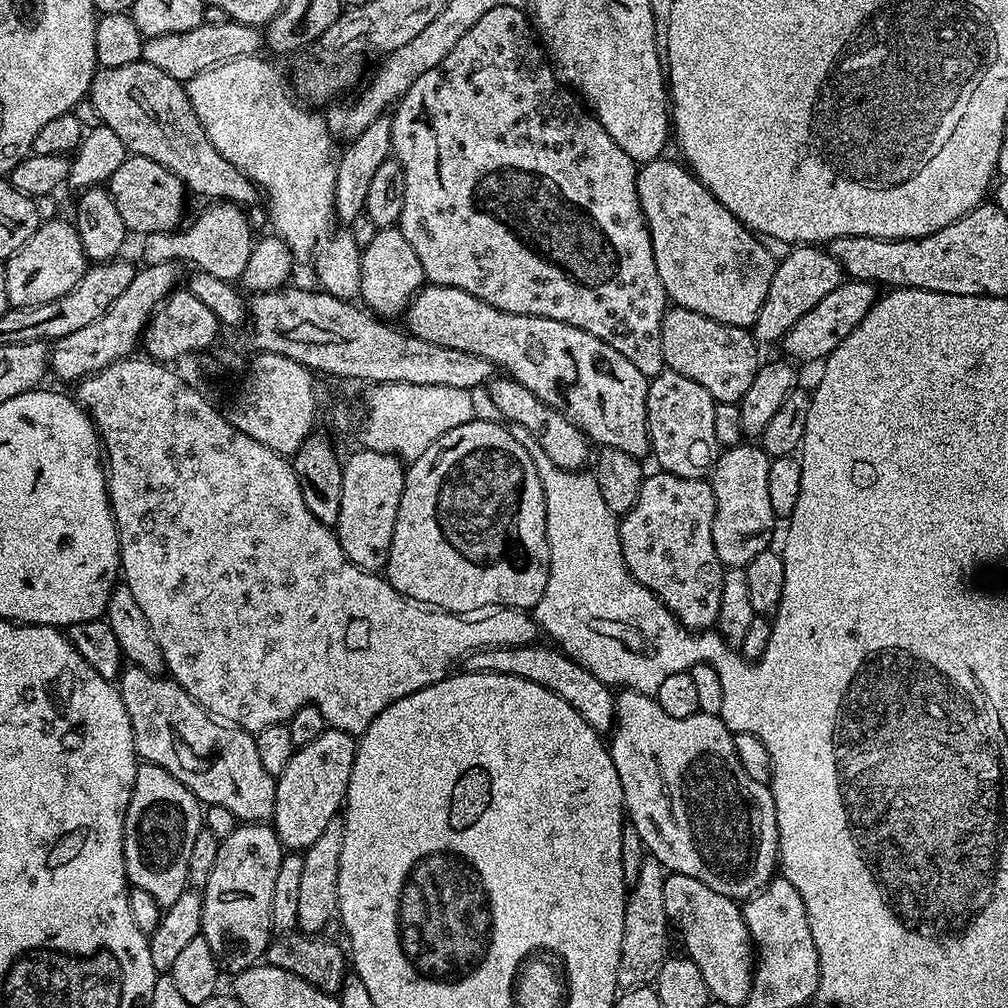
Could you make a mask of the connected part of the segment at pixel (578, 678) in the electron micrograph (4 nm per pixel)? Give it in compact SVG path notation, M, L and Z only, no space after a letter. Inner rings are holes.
M533 642L519 644L513 648L478 648L463 657L462 668L466 672L497 672L507 676L526 678L570 702L582 718L586 718L588 725L601 734L611 733L616 727L616 696L609 685L604 684L586 666L567 656L559 647L549 646L547 643ZM552 647L552 648L547 648Z

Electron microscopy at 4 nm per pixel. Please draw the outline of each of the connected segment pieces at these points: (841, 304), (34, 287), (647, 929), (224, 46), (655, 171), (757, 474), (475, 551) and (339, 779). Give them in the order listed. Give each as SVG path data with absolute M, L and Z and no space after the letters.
M845 279L837 288L830 290L830 294L826 294L826 298L822 298L822 302L814 306L814 310L806 310L806 314L802 314L802 318L798 318L794 326L790 326L782 341L783 355L793 361L823 361L860 325L877 299L877 285L867 284L865 280Z
M61 218L45 220L13 256L9 256L2 271L6 274L6 294L8 303L14 308L42 306L62 298L82 278L86 267L86 257L82 242L76 233L75 223L68 224Z
M645 855L642 870L638 870L638 882L634 882L626 892L617 989L647 988L655 985L658 970L662 970L665 960L670 955L668 949L670 925L666 914L665 891L666 869L655 858Z
M227 20L218 26L200 24L194 30L186 30L186 34L147 37L144 41L142 58L150 66L158 66L158 70L170 74L170 78L187 82L193 80L198 74L202 74L202 70L210 70L215 64L230 62L234 58L243 56L257 55L264 47L264 34L257 25Z
M667 158L641 163L636 185L650 230L654 266L658 266L658 278L662 278L669 301L675 307L714 318L714 322L751 329L777 265L768 253L769 245L730 214L683 163Z
M752 442L721 451L712 467L710 483L714 494L714 550L725 569L745 568L757 554L769 551L772 527L778 517L770 506L770 466L772 460L764 449Z
M480 419L454 426L454 430L442 434L438 442L430 445L426 454L407 465L386 579L404 596L444 612L476 614L497 606L532 610L550 578L542 478L538 478L531 454L514 438L512 431L503 423Z
M325 727L314 742L296 749L286 770L276 777L276 801L270 821L281 845L288 850L303 850L317 840L326 822L337 819L348 792L350 770L354 770L356 740L348 732Z

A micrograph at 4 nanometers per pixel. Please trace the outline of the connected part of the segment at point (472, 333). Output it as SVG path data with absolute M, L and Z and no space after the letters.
M428 284L413 296L406 309L408 316L407 331L422 338L426 342L434 342L434 346L450 346L450 350L466 350L466 354L478 354L478 358L486 358L497 369L503 370L513 380L517 380L530 394L534 394L542 402L556 406L560 400L560 360L572 360L572 368L576 373L572 376L572 385L564 396L563 407L566 415L593 445L623 450L637 458L649 455L652 440L648 436L648 397L649 377L614 350L602 338L594 338L586 330L578 326L570 326L566 322L558 322L554 318L538 318L526 314L510 314L506 310L498 310L482 298L474 298L474 294L466 294L466 290L458 290L450 286Z

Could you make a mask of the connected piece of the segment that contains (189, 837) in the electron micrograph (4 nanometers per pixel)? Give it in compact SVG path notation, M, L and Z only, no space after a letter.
M141 763L124 823L124 865L132 888L146 890L162 906L174 903L188 888L190 849L202 827L202 805L193 792L162 766Z

